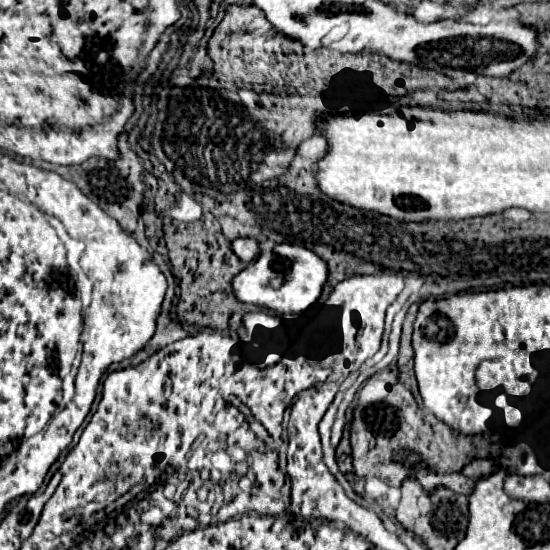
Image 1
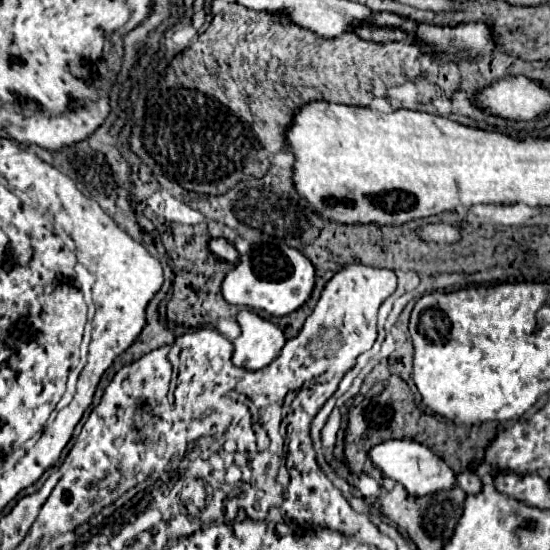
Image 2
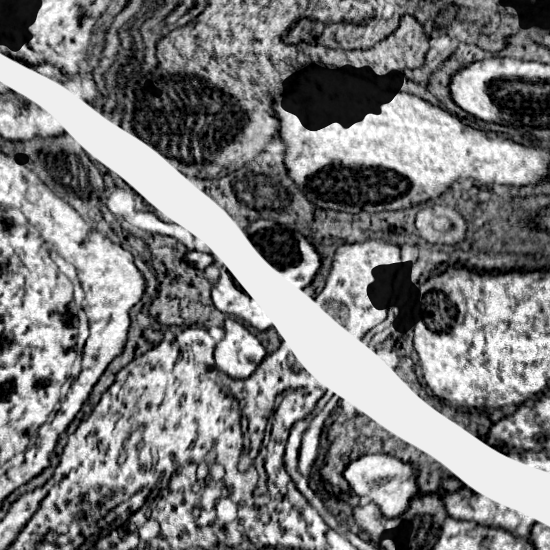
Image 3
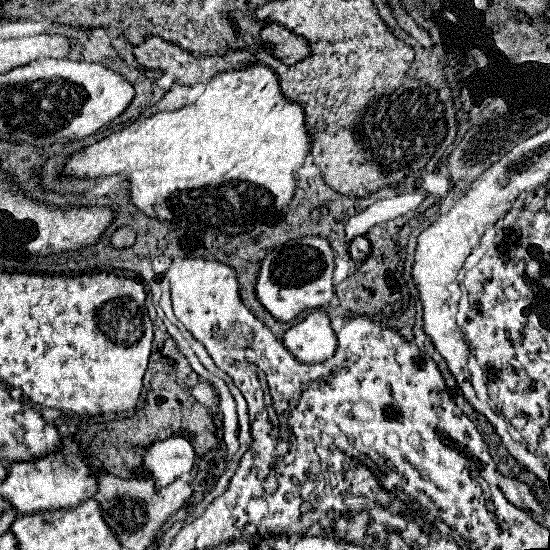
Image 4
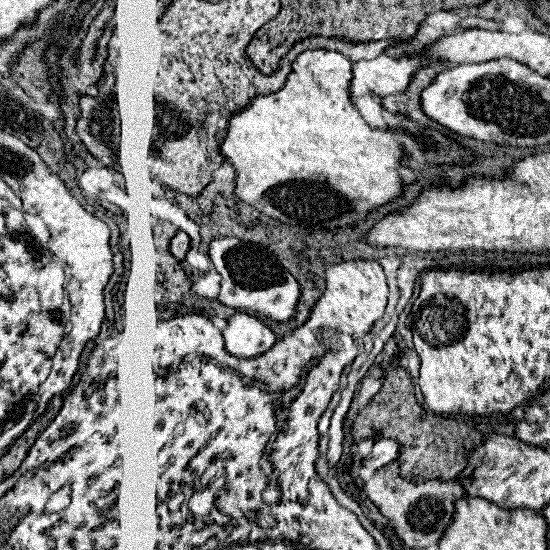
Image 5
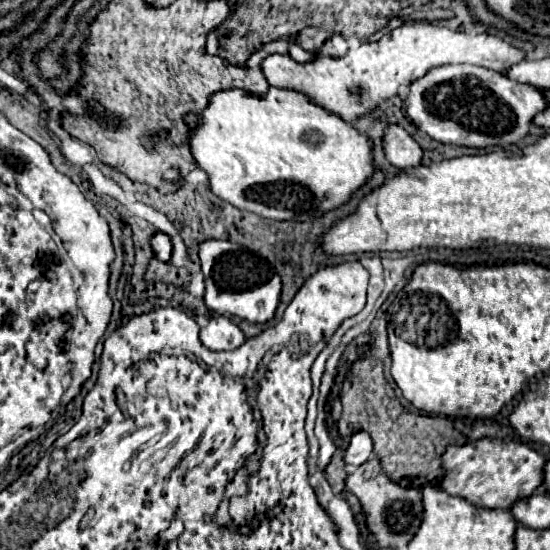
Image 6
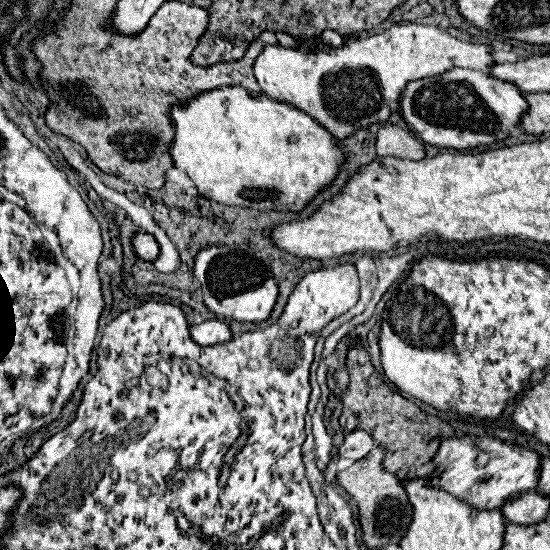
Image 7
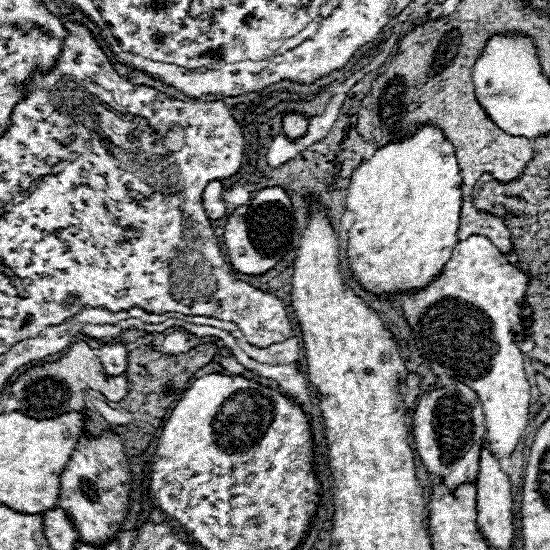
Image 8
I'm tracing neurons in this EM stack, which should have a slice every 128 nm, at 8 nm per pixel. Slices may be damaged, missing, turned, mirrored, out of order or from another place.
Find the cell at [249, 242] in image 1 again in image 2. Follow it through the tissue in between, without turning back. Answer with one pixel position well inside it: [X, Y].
[224, 248]

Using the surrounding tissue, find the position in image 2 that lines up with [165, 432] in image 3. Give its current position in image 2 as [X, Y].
[175, 419]

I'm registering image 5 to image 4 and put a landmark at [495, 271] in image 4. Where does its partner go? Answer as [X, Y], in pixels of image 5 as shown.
[39, 271]

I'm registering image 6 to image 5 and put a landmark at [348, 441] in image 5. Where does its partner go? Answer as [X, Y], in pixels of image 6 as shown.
[333, 441]

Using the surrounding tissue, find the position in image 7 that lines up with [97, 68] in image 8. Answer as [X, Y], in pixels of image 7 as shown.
[56, 438]

